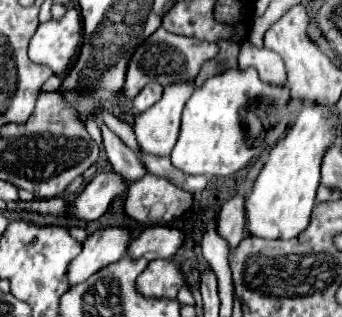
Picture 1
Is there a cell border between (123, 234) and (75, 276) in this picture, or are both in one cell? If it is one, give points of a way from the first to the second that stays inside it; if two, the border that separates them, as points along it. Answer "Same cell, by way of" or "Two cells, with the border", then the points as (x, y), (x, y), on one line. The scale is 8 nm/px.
Same cell, by way of (97, 250)

